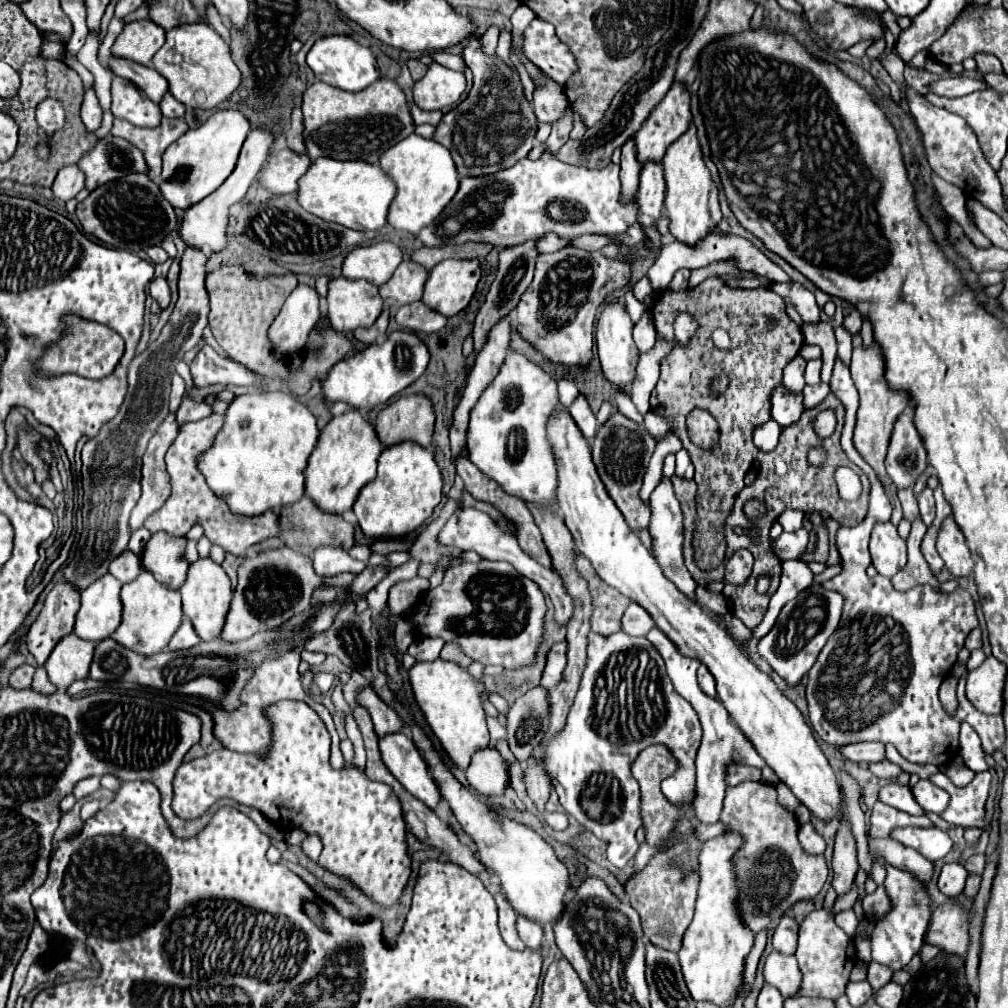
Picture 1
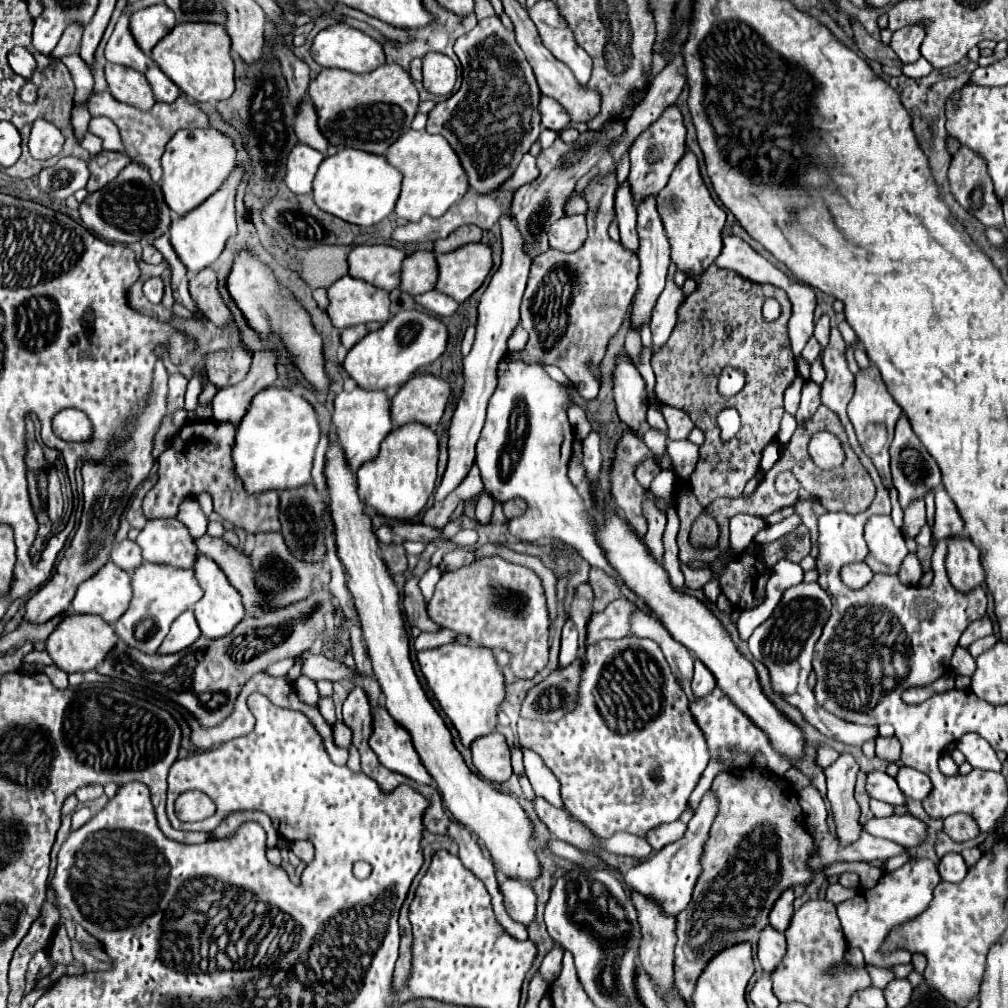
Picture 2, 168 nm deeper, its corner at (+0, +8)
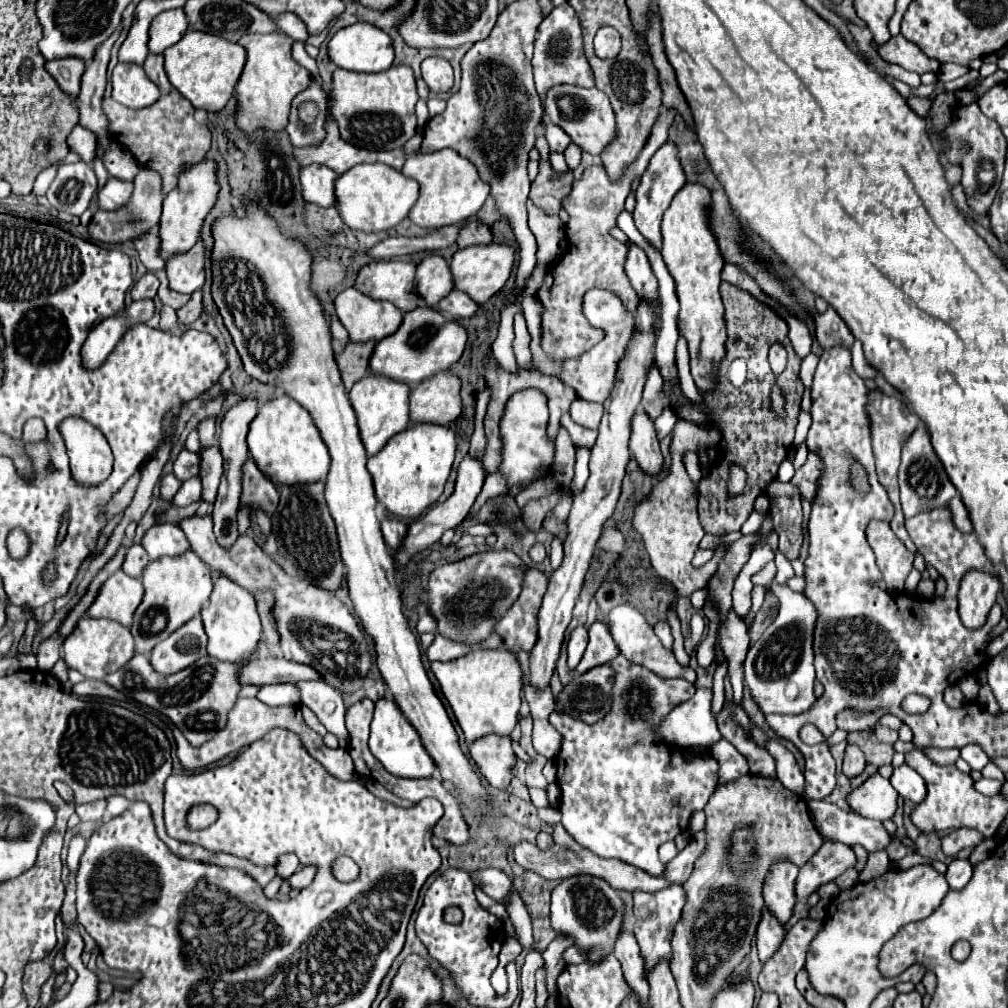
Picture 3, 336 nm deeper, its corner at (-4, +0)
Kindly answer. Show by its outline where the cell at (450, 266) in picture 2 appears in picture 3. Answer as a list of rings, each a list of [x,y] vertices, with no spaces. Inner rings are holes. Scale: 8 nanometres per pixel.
[[[476,244],[470,248],[462,248],[454,254],[450,268],[454,272],[454,280],[456,280],[456,288],[466,292],[474,302],[484,304],[486,300],[490,300],[496,292],[500,292],[504,288],[504,284],[508,282],[512,268],[514,268],[514,246],[508,244]]]

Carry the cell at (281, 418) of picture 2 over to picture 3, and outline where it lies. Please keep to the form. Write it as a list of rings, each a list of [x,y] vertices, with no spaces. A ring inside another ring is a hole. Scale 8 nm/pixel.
[[[278,396],[258,410],[258,416],[250,424],[248,450],[258,468],[280,484],[318,482],[330,468],[330,454],[320,430],[316,428],[310,412],[290,396]]]

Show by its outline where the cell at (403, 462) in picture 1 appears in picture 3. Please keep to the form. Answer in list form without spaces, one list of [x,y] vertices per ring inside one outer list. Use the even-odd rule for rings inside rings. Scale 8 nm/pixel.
[[[412,424],[386,442],[378,456],[368,458],[376,500],[398,518],[414,520],[424,514],[444,492],[444,484],[452,472],[456,456],[456,432],[438,424]]]

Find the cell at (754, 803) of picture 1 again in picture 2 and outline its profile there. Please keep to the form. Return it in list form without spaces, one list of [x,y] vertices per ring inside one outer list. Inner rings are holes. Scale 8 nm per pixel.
[[[736,768],[732,772],[718,774],[714,778],[712,790],[720,798],[720,810],[704,846],[702,874],[688,908],[678,914],[676,928],[678,944],[674,960],[674,984],[686,1002],[690,1002],[696,978],[716,952],[738,942],[754,942],[758,934],[768,926],[768,914],[782,892],[798,884],[808,884],[814,878],[814,870],[808,866],[808,860],[816,852],[816,842],[804,826],[798,792],[790,780],[774,776],[774,772],[764,768]]]

